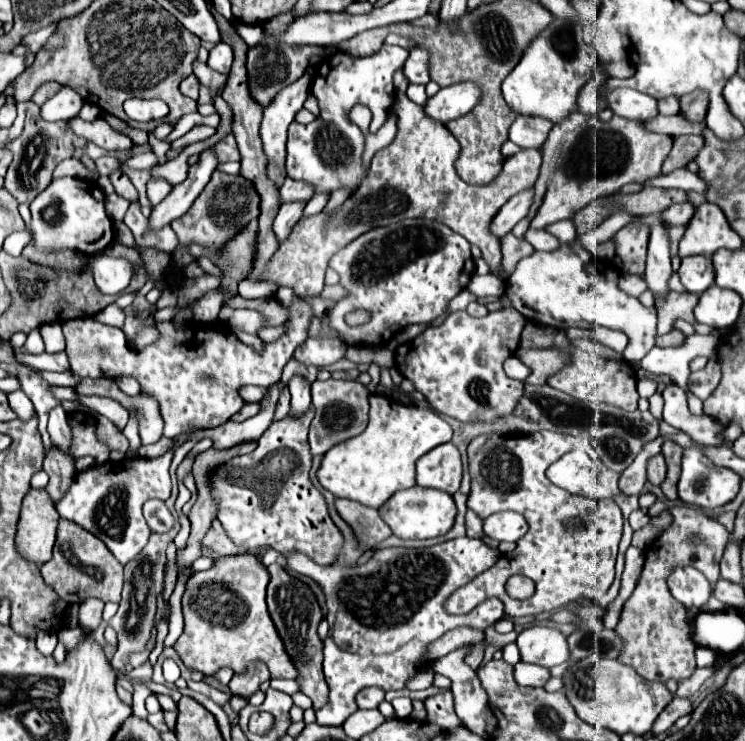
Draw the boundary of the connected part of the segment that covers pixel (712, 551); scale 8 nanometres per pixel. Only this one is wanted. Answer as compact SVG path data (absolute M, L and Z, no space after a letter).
M677 503L669 509L673 521L671 525L645 549L645 565L641 571L641 577L637 581L637 587L633 591L633 595L627 599L627 603L623 605L621 611L621 621L617 625L617 633L623 637L625 645L623 645L623 657L619 659L625 665L631 665L637 669L637 673L641 677L645 677L647 681L660 681L665 683L669 679L677 681L688 678L696 669L695 649L696 644L691 639L690 620L687 617L686 608L679 602L667 587L667 577L675 567L685 567L691 565L695 569L699 569L709 581L717 581L719 579L719 561L723 557L725 545L729 543L729 531L715 519L703 515L701 511L697 511L695 507L689 507L685 503Z

